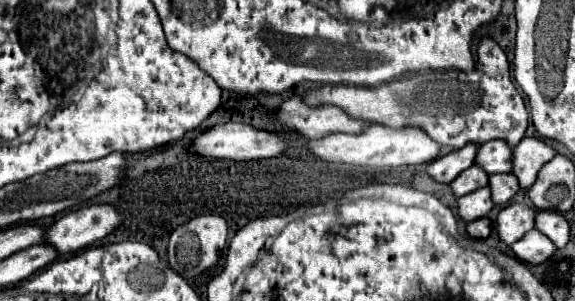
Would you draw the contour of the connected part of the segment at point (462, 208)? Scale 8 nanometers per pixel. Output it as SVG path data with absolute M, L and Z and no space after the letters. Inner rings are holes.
M480 188L476 192L470 192L462 198L458 198L458 216L464 222L474 222L478 218L488 216L488 212L492 210L492 198L490 198L490 188Z

